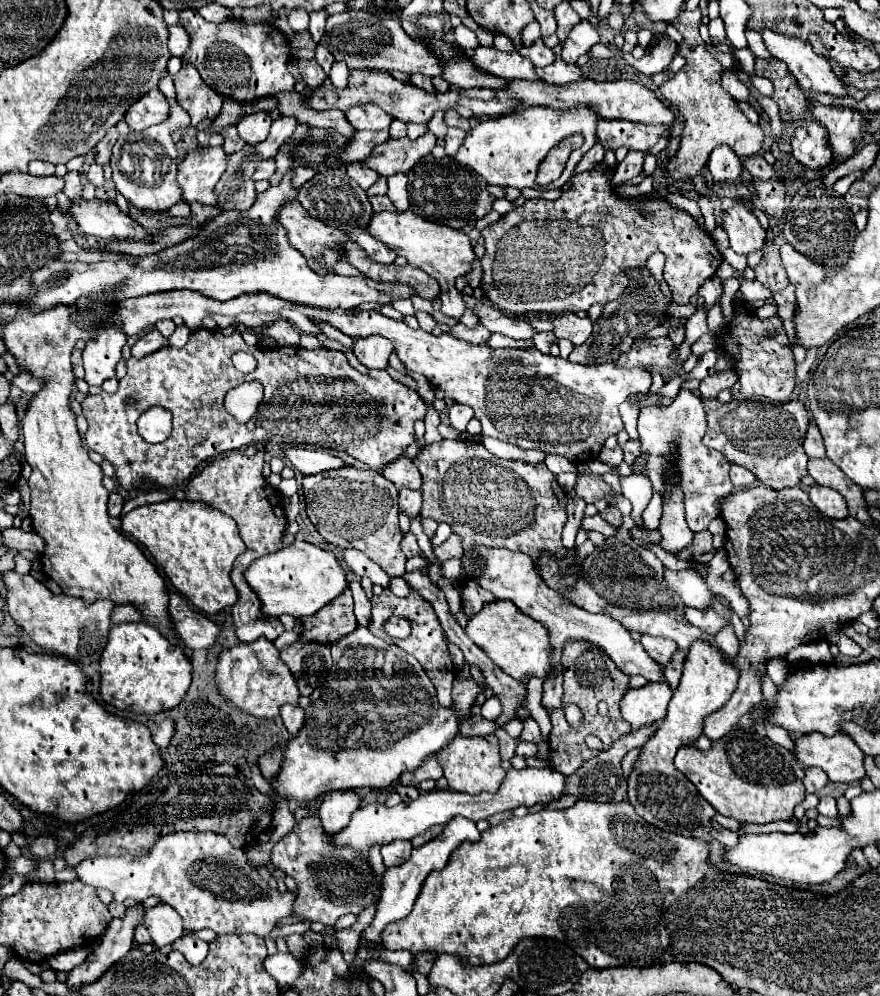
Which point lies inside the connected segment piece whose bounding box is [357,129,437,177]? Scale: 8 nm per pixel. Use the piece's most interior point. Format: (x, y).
(394, 156)

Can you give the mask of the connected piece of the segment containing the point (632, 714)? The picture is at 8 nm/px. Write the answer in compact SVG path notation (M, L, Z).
M647 683L645 687L631 689L621 699L621 715L633 729L653 725L665 719L671 689L667 683Z

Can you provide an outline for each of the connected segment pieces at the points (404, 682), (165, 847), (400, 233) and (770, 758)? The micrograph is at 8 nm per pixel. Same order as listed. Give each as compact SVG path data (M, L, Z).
M357 627L351 635L339 639L339 643L331 643L331 657L335 663L365 663L365 677L351 677L345 673L329 675L327 683L311 693L311 703L309 707L305 707L305 725L299 735L289 741L279 777L275 779L275 783L271 783L277 795L283 799L307 803L321 793L361 787L379 789L393 785L401 773L415 771L425 757L441 751L459 733L457 713L459 723L463 717L469 717L469 709L473 705L471 689L475 689L475 697L481 691L473 679L467 681L457 673L453 683L453 707L441 707L435 697L435 687L425 675L419 661L415 661L397 645L389 645L383 639L375 637L367 627Z
M179 831L161 837L155 847L141 857L87 857L73 867L77 879L95 889L107 889L115 901L159 897L183 919L185 933L213 929L219 935L255 933L267 937L277 921L291 915L295 895L281 895L269 889L259 873L249 865L243 849L235 849L223 835Z
M405 211L405 213L375 213L367 231L371 231L373 237L381 239L389 249L393 249L397 255L405 257L407 263L423 269L425 273L429 273L433 279L439 281L441 285L441 301L443 307L441 311L449 317L461 317L465 311L463 299L459 295L459 291L455 289L455 279L459 276L467 275L471 271L471 265L475 261L475 253L469 241L469 235L463 233L461 229L453 229L449 225L439 225L439 223L431 223L419 215L415 215L413 211Z
M749 717L739 719L737 727L711 743L709 751L681 747L675 755L675 767L697 791L715 807L717 813L741 823L773 823L791 819L797 803L805 799L803 769L795 755L775 745L763 731L759 733Z

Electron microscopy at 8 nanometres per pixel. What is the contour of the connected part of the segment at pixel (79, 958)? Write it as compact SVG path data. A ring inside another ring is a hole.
M88 946L81 947L81 949L71 949L71 951L65 951L65 953L59 953L59 955L51 957L47 963L55 971L69 973L73 967L77 967L79 963L83 963L89 953L91 953L91 949Z

